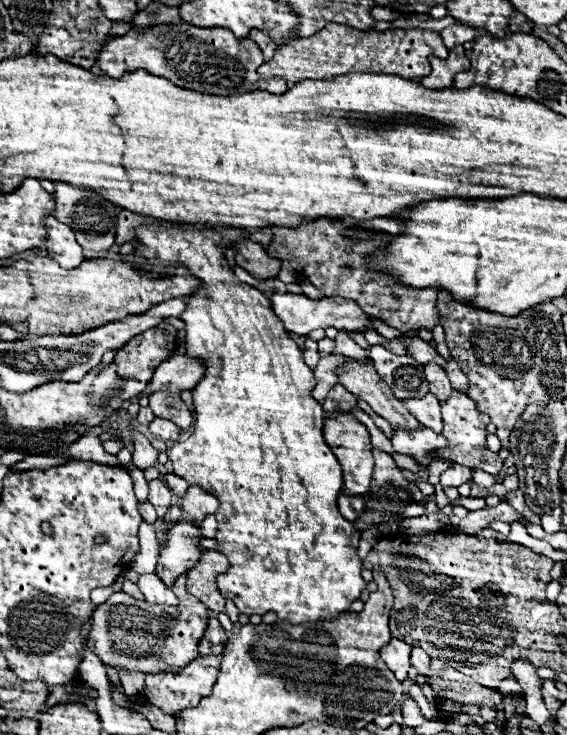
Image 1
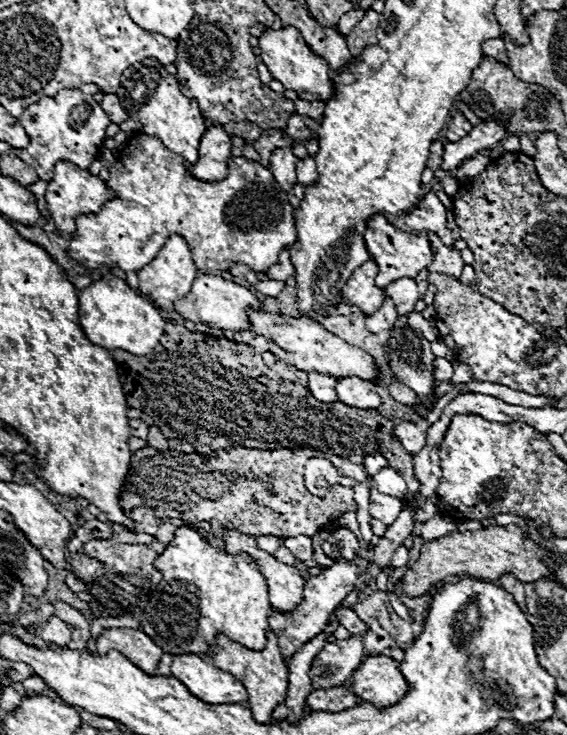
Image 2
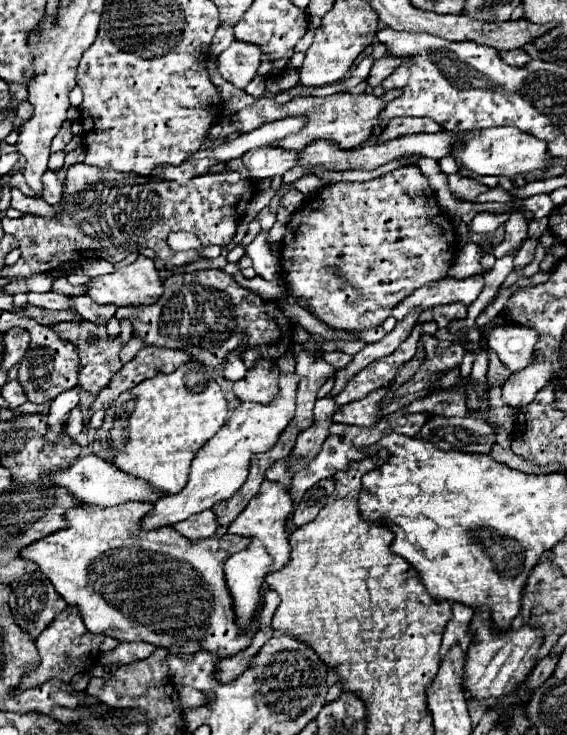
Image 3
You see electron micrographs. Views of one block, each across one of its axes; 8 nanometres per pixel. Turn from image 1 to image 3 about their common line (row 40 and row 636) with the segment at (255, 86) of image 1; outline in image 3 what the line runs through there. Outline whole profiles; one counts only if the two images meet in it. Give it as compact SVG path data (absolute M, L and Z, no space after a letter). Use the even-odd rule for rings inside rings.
M128 502L114 508L74 508L66 512L68 528L54 532L22 550L26 560L38 564L48 576L56 592L72 606L80 606L86 628L94 634L106 634L120 642L148 642L166 648L170 654L190 658L200 650L208 650L218 660L230 658L248 648L258 622L252 620L248 628L238 628L234 602L226 588L224 562L232 554L250 544L246 536L224 534L208 540L188 540L174 528L142 530L142 518L152 512L152 504Z

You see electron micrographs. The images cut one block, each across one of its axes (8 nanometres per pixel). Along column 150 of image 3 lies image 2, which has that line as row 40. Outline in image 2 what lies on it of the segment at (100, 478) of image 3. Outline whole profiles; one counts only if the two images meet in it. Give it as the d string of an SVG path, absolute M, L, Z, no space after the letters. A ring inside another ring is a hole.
M492 38L492 40L486 40L482 44L482 50L486 56L492 56L496 58L500 64L508 64L508 58L506 58L506 48L504 48L504 40L502 38Z

